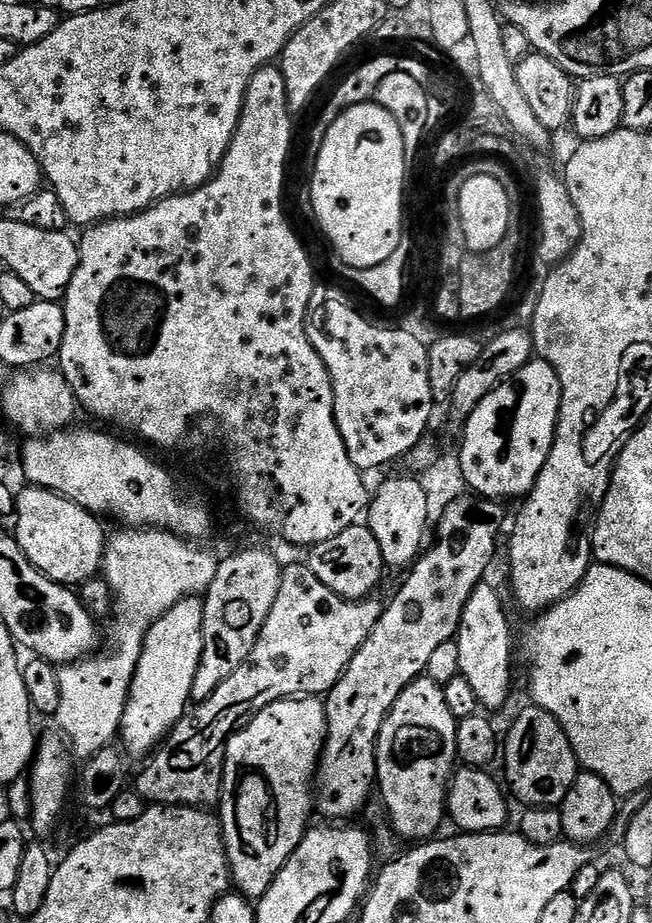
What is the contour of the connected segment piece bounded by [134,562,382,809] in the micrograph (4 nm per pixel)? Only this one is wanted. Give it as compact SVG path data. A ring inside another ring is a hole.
M307 563L292 564L289 568L287 565L280 573L278 598L274 598L274 606L270 606L270 614L246 662L242 662L242 666L238 666L238 670L234 670L234 674L230 674L230 678L226 678L226 682L222 682L218 690L210 694L210 698L185 711L184 719L176 723L176 727L168 733L164 741L168 756L166 764L170 772L162 772L164 762L162 754L157 751L147 761L149 764L145 766L144 773L137 778L135 791L152 806L174 804L186 808L207 809L209 806L219 805L220 787L224 781L224 747L232 733L243 728L257 712L270 706L275 700L296 698L301 694L308 698L327 694L340 681L340 675L380 621L381 611L382 604L376 598L343 600L338 594L334 594L334 590L330 590L330 586L322 586L322 582L318 582L318 574L314 574L314 570L310 570Z

